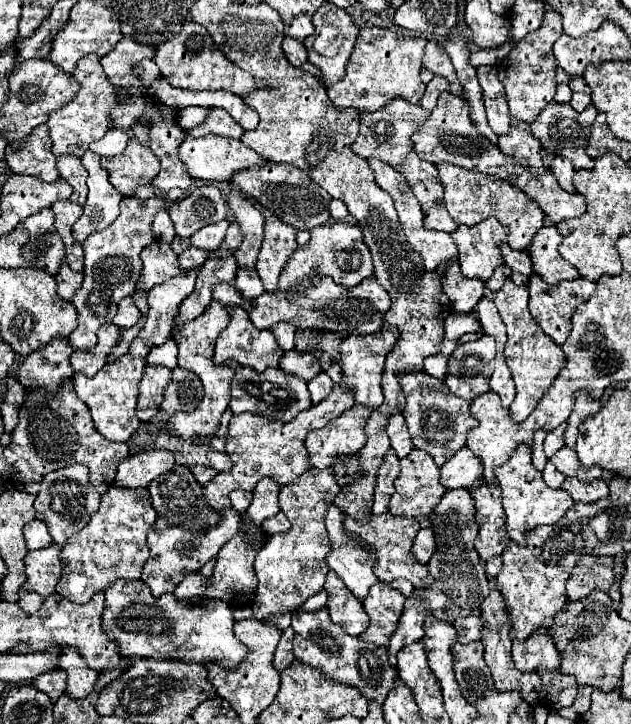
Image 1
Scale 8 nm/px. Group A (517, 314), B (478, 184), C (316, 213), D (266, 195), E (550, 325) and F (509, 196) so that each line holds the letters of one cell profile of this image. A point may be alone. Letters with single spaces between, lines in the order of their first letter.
A
B F
C D
E

